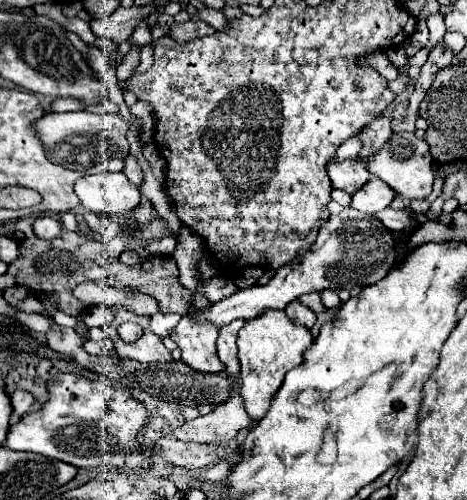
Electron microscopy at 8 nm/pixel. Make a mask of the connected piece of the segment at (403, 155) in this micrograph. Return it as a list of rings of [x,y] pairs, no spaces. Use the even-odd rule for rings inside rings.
[[[408,131],[392,133],[392,137],[384,143],[384,147],[374,157],[368,159],[368,171],[380,177],[386,185],[390,185],[398,195],[406,199],[426,199],[434,183],[432,155],[428,143]]]

